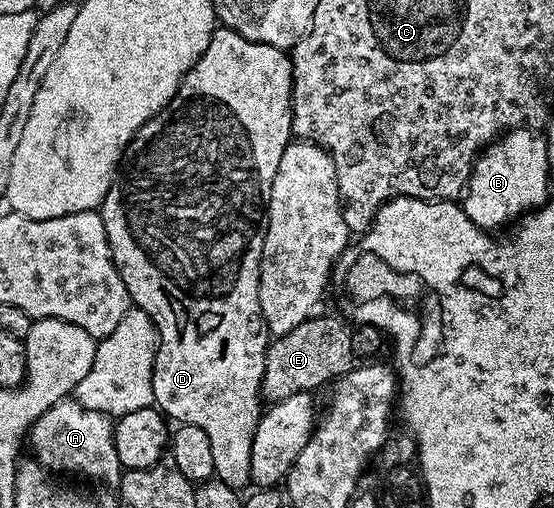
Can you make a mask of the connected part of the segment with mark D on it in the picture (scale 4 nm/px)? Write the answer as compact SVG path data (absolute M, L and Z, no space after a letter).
M225 28L215 29L208 48L204 48L200 60L196 60L196 64L182 78L182 83L174 93L172 109L169 111L170 122L162 122L161 117L151 118L134 133L133 140L126 148L124 161L100 207L104 220L104 232L108 236L112 260L120 272L120 280L124 280L124 288L128 288L131 303L137 309L143 310L154 321L154 326L158 330L159 344L157 350L154 351L154 375L152 376L154 406L167 419L175 418L175 423L195 426L204 431L204 436L208 436L208 444L212 446L214 477L235 488L242 488L242 485L247 485L249 481L252 436L258 427L258 419L264 413L261 390L268 331L266 319L262 317L260 308L258 269L266 235L266 204L270 197L272 180L276 176L276 168L280 168L280 156L284 156L284 148L292 140L291 100L292 64L287 51L268 44L249 42L247 38L239 38Z

